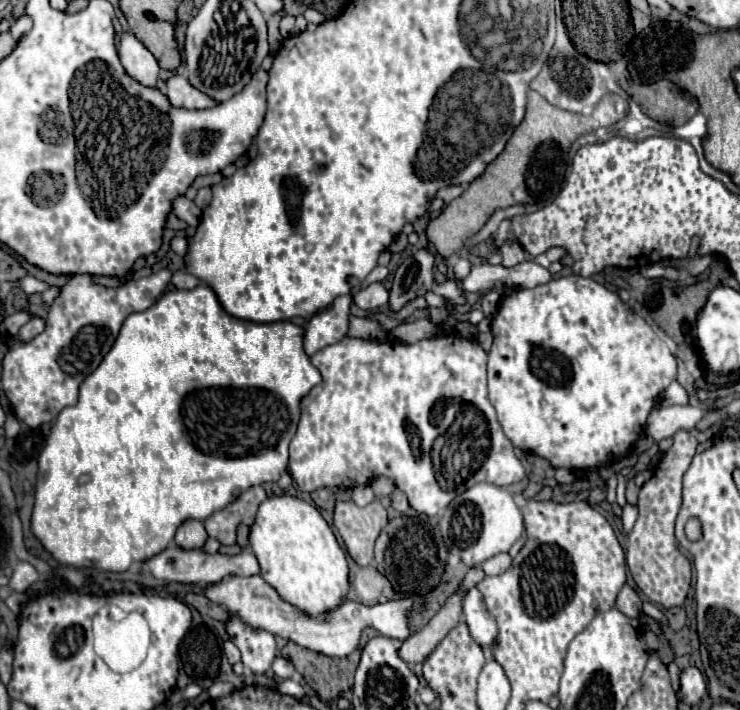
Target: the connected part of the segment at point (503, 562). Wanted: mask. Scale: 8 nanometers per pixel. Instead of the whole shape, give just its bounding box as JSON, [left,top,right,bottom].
[481,552,513,576]

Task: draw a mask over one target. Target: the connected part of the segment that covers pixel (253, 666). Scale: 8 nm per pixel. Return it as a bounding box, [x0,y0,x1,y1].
[227,618,277,674]

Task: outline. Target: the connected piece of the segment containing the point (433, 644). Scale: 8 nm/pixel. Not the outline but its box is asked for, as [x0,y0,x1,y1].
[399,576,475,662]

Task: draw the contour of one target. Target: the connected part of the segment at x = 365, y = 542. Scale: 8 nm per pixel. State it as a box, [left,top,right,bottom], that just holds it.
[333,502,387,566]

